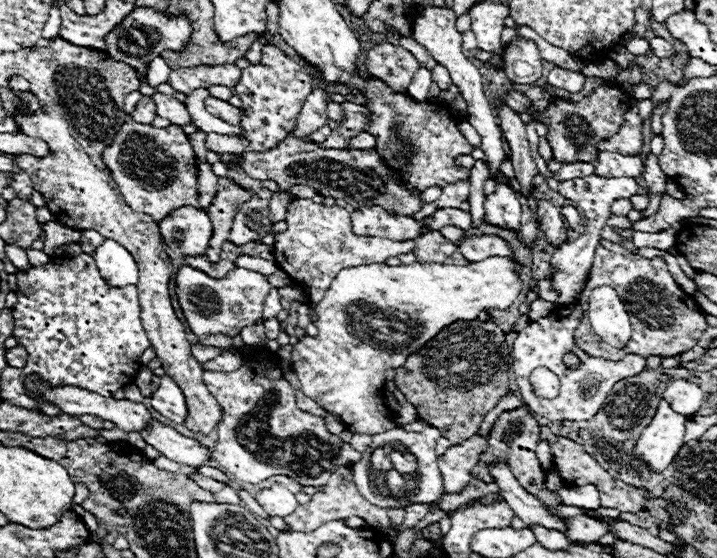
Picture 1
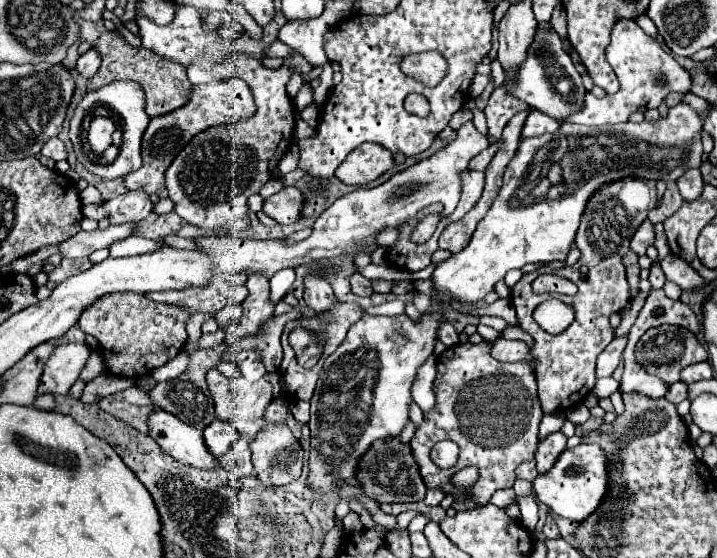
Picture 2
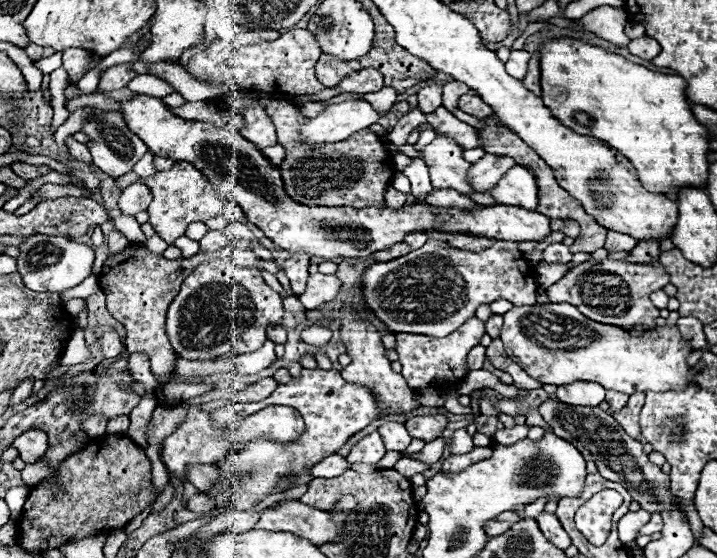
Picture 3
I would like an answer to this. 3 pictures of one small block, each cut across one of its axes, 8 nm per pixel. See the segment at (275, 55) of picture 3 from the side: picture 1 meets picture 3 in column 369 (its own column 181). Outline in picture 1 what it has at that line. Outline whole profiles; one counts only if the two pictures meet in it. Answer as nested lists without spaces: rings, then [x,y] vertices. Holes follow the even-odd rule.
[[[236,64],[178,68],[172,70],[168,78],[168,84],[182,94],[190,94],[196,88],[210,88],[210,86],[234,88],[238,82],[240,82],[240,68]]]

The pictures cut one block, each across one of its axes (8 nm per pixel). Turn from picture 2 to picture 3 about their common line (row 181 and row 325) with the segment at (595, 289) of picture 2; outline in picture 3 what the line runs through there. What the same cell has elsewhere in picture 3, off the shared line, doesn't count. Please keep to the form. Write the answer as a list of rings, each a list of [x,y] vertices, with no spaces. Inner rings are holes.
[[[600,260],[582,262],[568,270],[556,284],[552,284],[546,294],[550,302],[574,304],[584,316],[596,322],[610,322],[626,330],[644,330],[654,326],[658,308],[652,304],[650,294],[664,288],[670,282],[670,274],[660,262],[634,264],[626,260]]]

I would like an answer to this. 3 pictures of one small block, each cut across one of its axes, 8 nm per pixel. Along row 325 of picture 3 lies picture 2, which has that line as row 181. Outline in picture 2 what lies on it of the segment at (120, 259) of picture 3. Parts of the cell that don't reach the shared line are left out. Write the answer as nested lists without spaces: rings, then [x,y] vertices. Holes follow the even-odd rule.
[[[240,78],[194,86],[188,102],[182,108],[150,120],[142,136],[142,166],[136,172],[130,172],[124,176],[124,186],[128,190],[142,190],[146,194],[156,194],[160,198],[166,198],[168,190],[164,186],[164,172],[178,156],[178,152],[182,152],[182,148],[192,140],[192,136],[196,136],[198,132],[210,126],[240,122],[252,114],[254,114],[254,98],[246,82]]]

